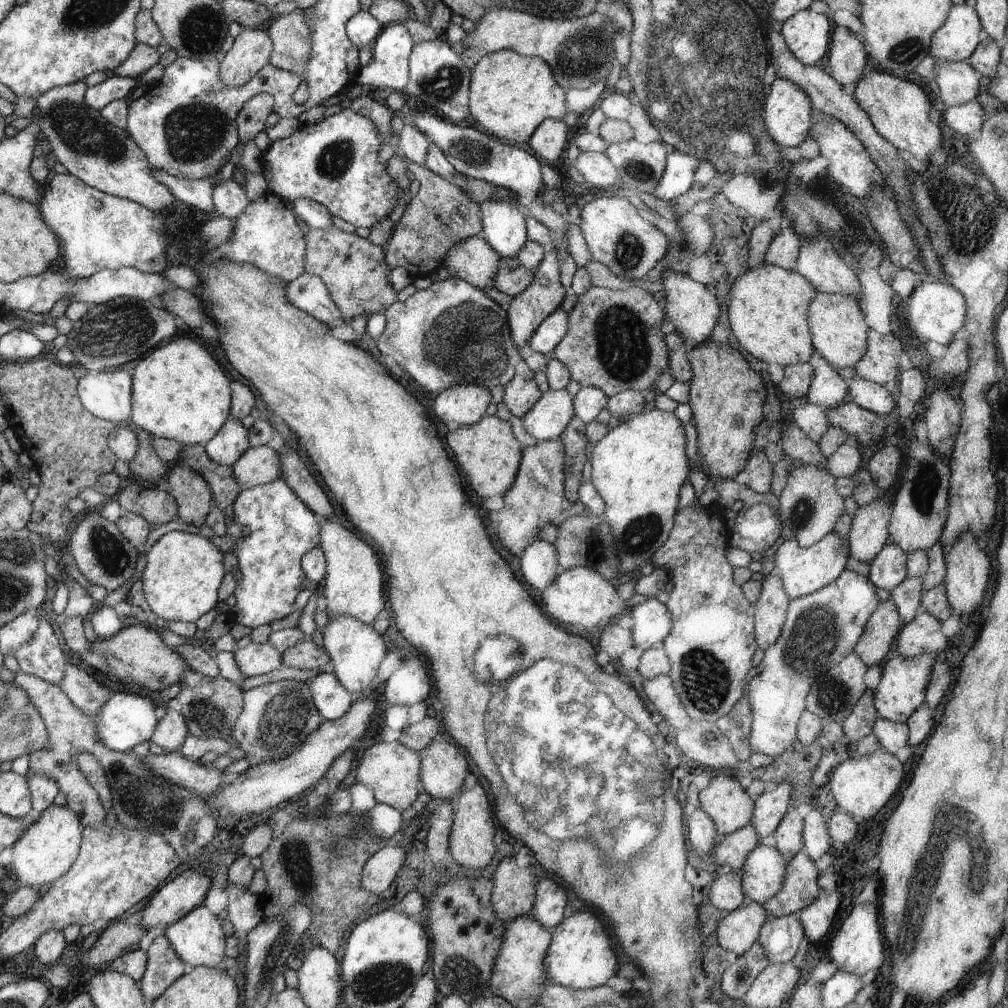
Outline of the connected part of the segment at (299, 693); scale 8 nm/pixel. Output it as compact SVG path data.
M283 680L243 692L243 710L237 716L231 736L239 742L239 748L247 754L245 758L251 764L261 764L291 756L293 750L305 744L309 734L315 732L317 726L321 726L321 714L313 704L309 682Z

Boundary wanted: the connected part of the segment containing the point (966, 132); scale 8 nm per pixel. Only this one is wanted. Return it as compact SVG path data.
M967 102L963 106L957 108L947 108L943 112L943 120L947 122L947 126L961 134L961 136L969 136L969 138L977 138L979 136L979 128L985 122L985 110L977 104L977 102Z

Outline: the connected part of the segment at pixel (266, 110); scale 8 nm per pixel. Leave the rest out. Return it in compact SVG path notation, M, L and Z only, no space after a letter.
M257 94L243 104L243 108L237 112L235 118L235 126L239 130L239 142L245 144L245 140L255 138L255 134L263 130L265 118L273 112L273 104L275 98L271 94Z

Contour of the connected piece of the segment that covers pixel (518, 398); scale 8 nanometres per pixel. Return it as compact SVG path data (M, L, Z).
M529 370L523 374L515 374L509 380L509 384L505 384L503 404L517 418L525 418L525 414L533 408L533 404L539 398L541 398L541 392L533 382L533 372Z

